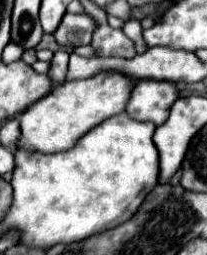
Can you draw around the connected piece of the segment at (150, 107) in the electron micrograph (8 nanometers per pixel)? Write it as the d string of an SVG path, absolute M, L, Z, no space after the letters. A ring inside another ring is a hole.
M140 81L130 95L126 113L136 121L150 121L162 125L168 119L168 111L178 93L172 83L164 81Z

